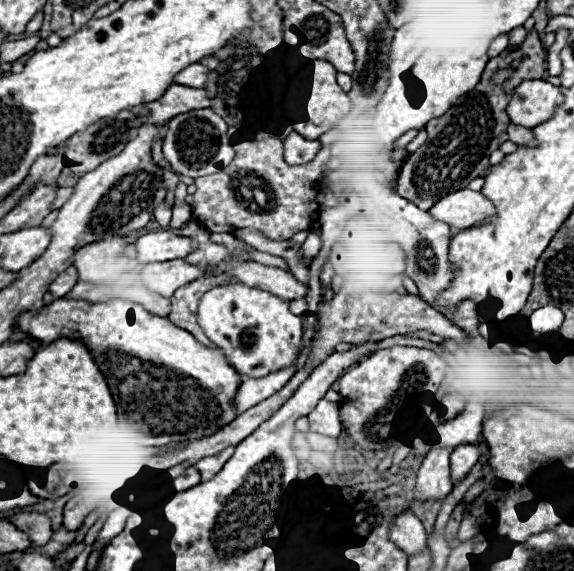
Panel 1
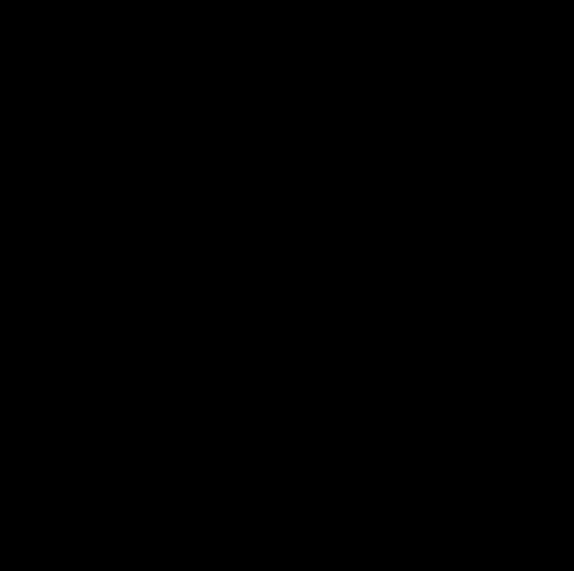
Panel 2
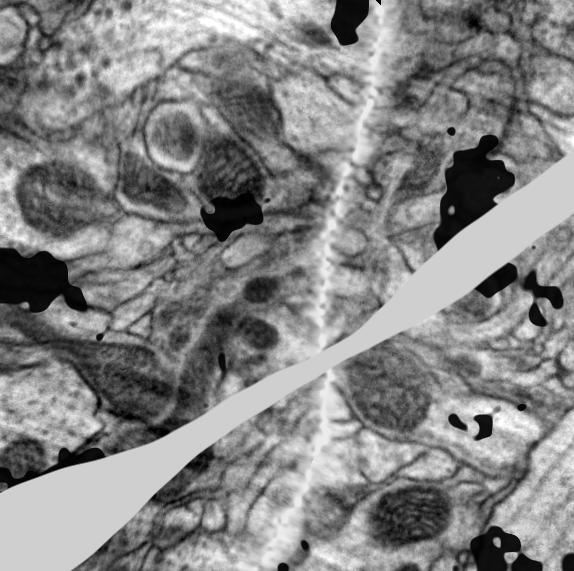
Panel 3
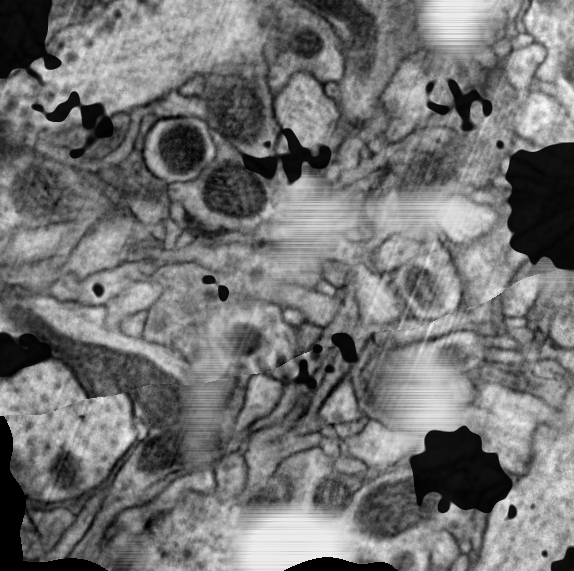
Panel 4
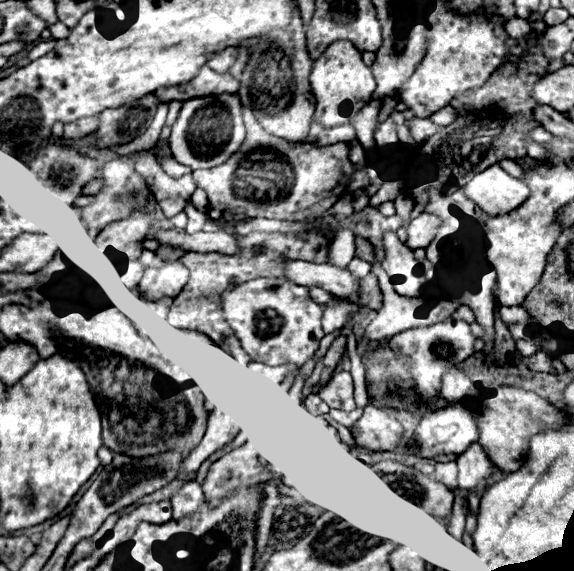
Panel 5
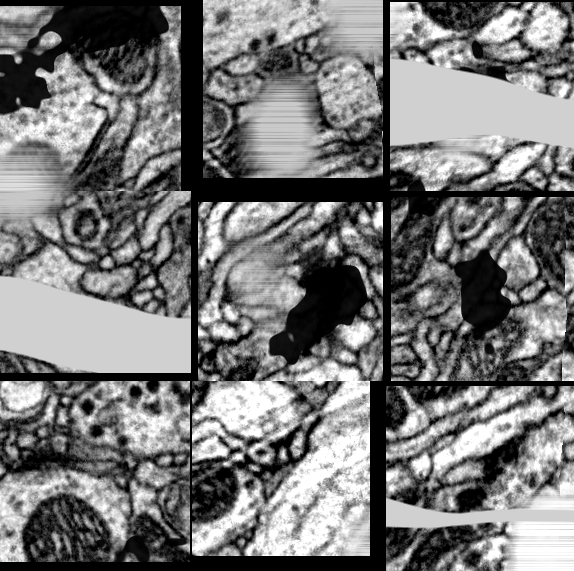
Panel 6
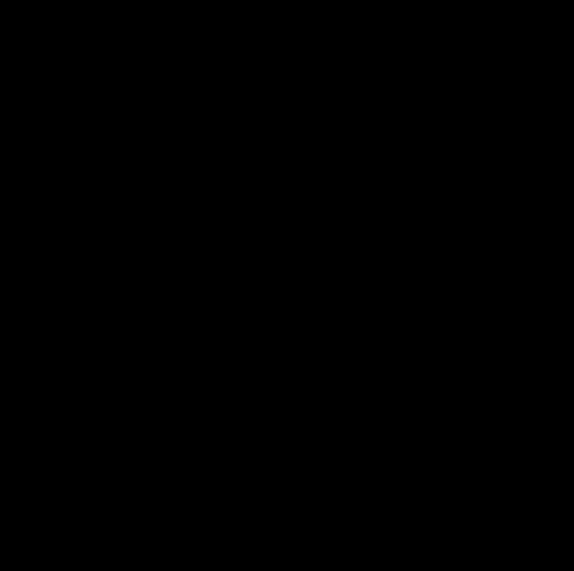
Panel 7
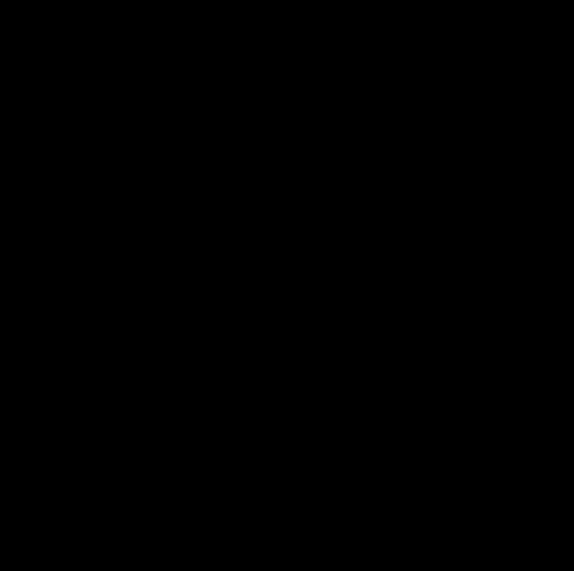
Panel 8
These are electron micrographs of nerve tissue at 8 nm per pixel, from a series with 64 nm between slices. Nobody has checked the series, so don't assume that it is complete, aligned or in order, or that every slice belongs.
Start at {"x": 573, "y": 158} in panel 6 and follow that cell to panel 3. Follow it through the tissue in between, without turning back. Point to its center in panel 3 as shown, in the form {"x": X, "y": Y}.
{"x": 195, "y": 272}

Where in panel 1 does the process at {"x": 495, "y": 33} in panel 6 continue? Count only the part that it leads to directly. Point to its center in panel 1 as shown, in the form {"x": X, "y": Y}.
{"x": 17, "y": 251}

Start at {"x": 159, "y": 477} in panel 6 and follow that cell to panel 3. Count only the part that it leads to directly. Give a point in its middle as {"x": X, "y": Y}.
{"x": 123, "y": 121}

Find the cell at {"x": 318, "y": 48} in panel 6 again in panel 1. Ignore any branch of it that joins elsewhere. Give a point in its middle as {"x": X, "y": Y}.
{"x": 313, "y": 32}

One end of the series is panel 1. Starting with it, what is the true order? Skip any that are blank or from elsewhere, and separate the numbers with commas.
1, 5, 4, 3, 6

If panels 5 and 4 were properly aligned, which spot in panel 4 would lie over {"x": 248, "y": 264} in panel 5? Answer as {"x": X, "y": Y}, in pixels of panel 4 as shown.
{"x": 224, "y": 277}

